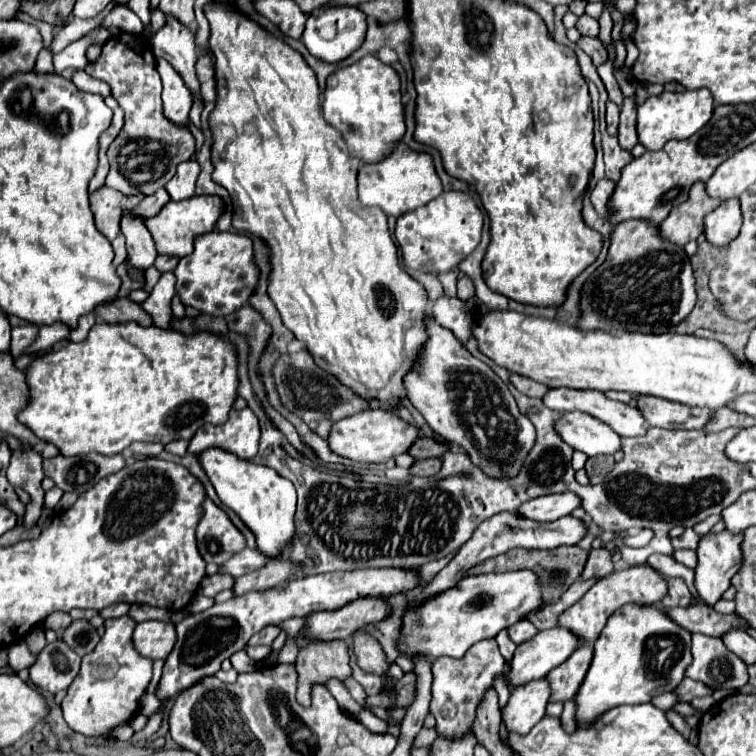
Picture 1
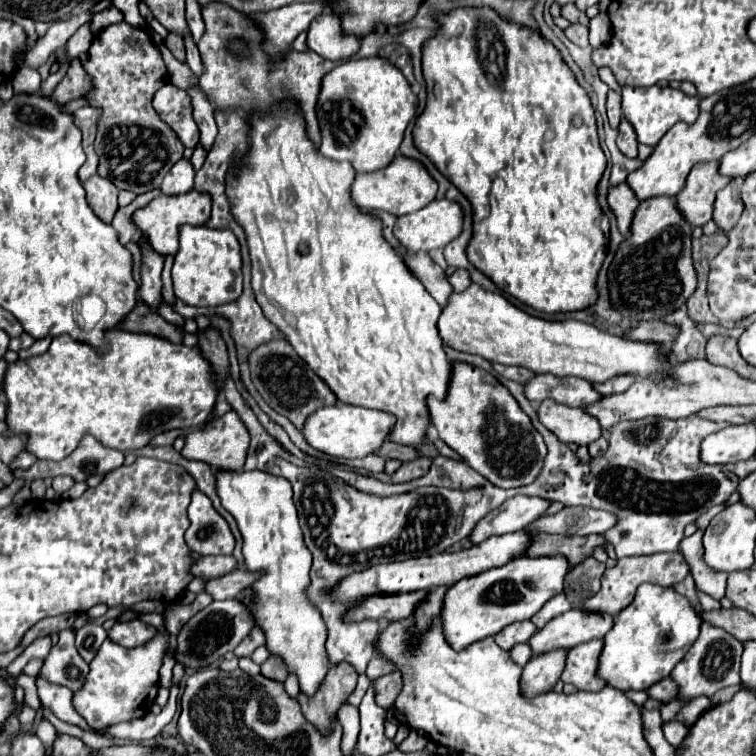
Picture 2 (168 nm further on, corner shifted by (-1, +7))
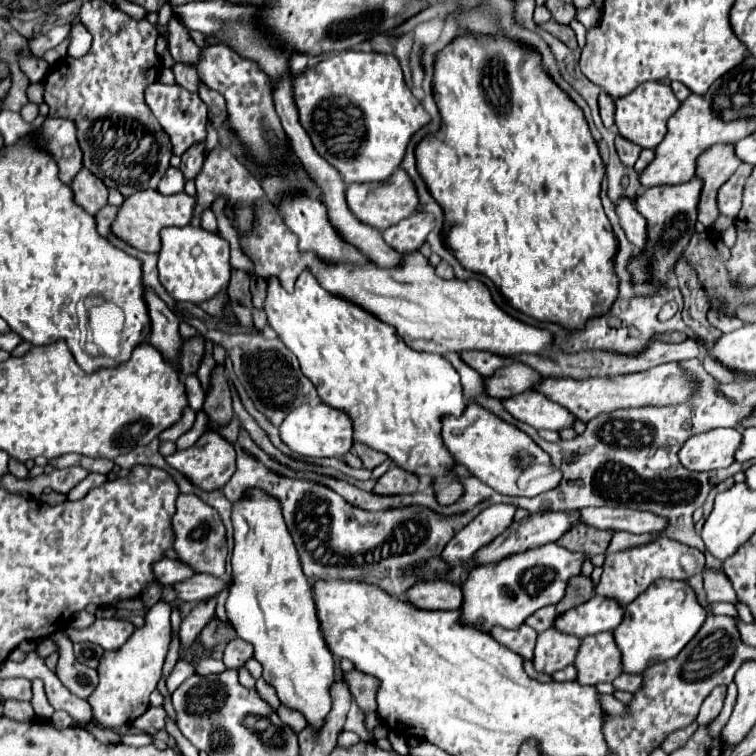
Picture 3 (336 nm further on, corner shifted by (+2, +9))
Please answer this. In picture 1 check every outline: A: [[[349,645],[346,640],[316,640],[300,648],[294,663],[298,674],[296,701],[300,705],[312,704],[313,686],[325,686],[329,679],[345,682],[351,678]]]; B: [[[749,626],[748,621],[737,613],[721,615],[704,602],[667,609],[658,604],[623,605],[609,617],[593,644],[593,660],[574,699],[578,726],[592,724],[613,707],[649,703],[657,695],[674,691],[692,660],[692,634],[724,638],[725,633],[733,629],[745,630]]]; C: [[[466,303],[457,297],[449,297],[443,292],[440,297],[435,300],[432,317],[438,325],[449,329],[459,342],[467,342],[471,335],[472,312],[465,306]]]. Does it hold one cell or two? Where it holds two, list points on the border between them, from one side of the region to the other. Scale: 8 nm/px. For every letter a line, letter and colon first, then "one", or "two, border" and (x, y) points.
A: one
B: two, border (664, 609), (670, 618), (691, 634)
C: one

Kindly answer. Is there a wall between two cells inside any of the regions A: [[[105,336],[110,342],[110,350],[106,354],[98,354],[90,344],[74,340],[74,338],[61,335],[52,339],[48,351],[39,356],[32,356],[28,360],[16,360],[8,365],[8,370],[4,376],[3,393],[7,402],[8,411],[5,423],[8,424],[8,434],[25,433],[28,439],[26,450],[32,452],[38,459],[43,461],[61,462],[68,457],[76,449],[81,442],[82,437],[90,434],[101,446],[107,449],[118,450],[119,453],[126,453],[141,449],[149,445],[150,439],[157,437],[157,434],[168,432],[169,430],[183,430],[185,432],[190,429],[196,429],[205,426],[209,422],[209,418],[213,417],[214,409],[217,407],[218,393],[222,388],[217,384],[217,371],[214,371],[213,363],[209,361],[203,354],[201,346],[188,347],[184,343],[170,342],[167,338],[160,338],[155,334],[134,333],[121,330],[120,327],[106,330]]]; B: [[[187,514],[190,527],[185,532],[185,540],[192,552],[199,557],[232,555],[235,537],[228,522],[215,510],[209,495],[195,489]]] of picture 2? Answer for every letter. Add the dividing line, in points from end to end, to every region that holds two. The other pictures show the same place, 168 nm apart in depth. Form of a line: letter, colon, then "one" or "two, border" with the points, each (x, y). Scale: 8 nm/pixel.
A: one
B: one

